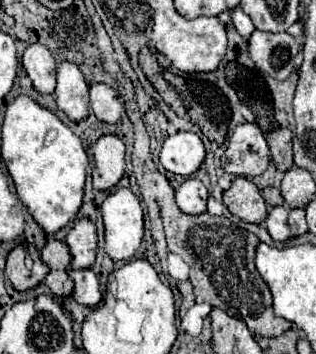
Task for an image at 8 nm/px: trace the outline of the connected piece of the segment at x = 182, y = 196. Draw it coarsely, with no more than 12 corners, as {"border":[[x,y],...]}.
{"border":[[190,177],[176,189],[184,213],[204,213],[208,189]]}

